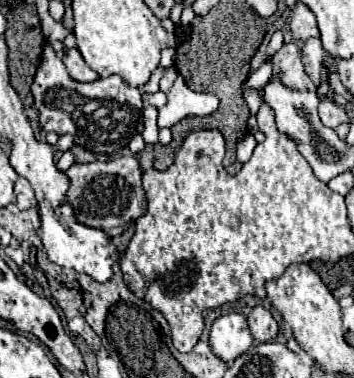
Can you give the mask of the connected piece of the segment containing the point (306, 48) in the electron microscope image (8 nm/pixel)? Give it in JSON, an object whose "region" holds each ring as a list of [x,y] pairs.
{"region":[[[307,39],[301,45],[301,55],[303,55],[303,65],[309,73],[309,77],[315,81],[315,85],[319,85],[319,73],[321,73],[321,61],[325,55],[325,49],[321,45],[321,39]]]}

